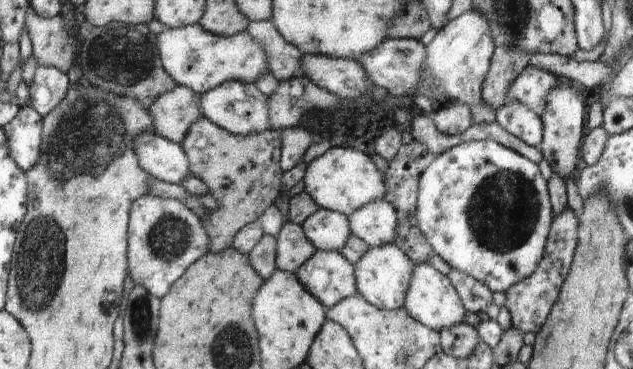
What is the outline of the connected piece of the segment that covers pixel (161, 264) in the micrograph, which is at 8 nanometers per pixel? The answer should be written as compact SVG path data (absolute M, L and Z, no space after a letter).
M151 193L132 202L130 210L130 228L128 228L128 268L134 285L145 285L154 296L166 296L172 282L176 282L186 268L190 268L196 260L201 259L211 246L208 230L194 212L191 212L182 202L174 198L153 196Z

